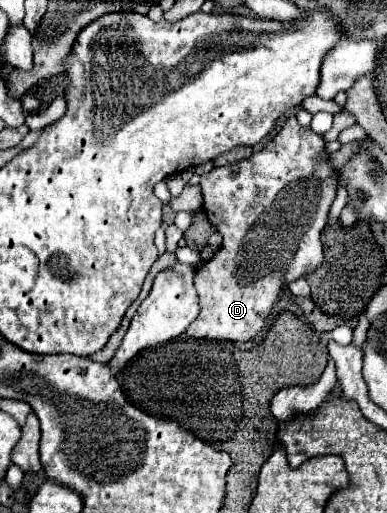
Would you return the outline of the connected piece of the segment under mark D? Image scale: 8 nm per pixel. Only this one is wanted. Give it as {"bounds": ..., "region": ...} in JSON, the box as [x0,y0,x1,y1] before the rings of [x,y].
{"bounds":[185,115,337,343],"region":[[[291,115],[283,127],[279,129],[279,133],[257,153],[253,153],[249,159],[241,159],[233,165],[225,165],[225,167],[215,167],[213,171],[201,175],[201,189],[203,189],[203,199],[205,199],[205,205],[203,205],[203,211],[209,219],[209,223],[223,235],[223,243],[219,247],[219,251],[205,263],[201,263],[201,267],[195,271],[195,277],[193,277],[193,283],[195,283],[195,289],[197,289],[197,295],[199,295],[199,307],[201,307],[201,313],[199,317],[187,327],[185,335],[187,337],[195,337],[195,339],[211,339],[211,341],[239,341],[239,343],[245,343],[245,341],[251,341],[255,335],[259,335],[265,327],[265,321],[269,319],[273,307],[277,305],[277,301],[285,295],[285,289],[289,283],[293,283],[295,279],[299,277],[305,277],[309,271],[315,271],[321,261],[323,261],[323,245],[321,245],[321,231],[327,223],[327,213],[329,213],[329,207],[335,199],[335,193],[337,193],[337,179],[333,179],[333,169],[327,165],[327,153],[325,153],[325,141],[321,139],[321,135],[313,133],[309,127],[301,127],[299,121],[295,119],[295,115]]]}

